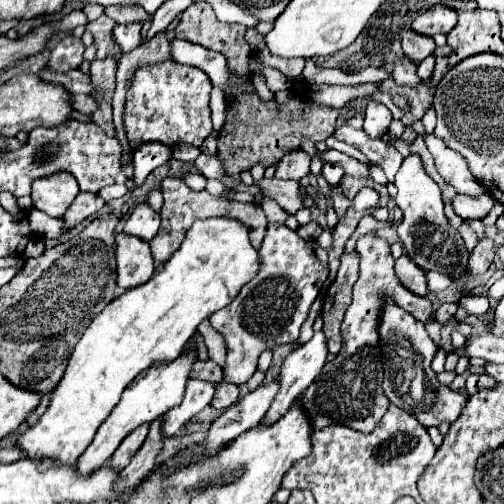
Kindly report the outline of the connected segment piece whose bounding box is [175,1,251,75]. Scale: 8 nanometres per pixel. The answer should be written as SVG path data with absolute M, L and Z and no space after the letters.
M199 1L197 5L191 5L189 9L185 9L185 11L181 13L179 25L175 27L175 37L177 37L177 39L187 39L187 41L197 43L197 45L203 45L203 47L207 47L207 49L219 51L219 53L223 53L223 55L227 57L227 61L229 61L233 73L245 73L245 75L249 75L249 71L247 71L247 61L249 61L251 49L249 49L249 45L245 43L243 33L245 33L245 27L243 27L241 23L229 25L229 23L219 21L219 19L215 17L215 13L213 13L213 7L211 7L209 3L203 3L203 1Z

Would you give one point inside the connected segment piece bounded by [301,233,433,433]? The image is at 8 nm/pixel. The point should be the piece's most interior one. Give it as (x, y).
(348, 392)

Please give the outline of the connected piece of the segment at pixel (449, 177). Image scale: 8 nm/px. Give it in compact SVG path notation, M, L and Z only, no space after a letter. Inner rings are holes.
M420 120L413 122L412 128L417 134L425 135L423 139L427 143L427 149L431 151L431 155L435 159L437 171L441 173L441 177L449 185L453 185L457 189L457 193L473 195L473 197L485 193L485 187L473 177L473 173L469 173L467 161L457 151L449 149L439 137L435 137L433 134L427 135Z

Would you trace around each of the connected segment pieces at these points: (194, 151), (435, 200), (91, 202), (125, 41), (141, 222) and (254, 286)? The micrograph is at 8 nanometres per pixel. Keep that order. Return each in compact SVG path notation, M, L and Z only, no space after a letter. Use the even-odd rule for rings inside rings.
M177 144L172 147L172 156L175 159L193 162L201 154L200 148L185 146L183 144Z
M409 155L407 159L403 159L403 165L399 173L395 175L395 185L399 189L395 201L397 201L397 207L403 211L403 221L397 231L399 231L399 239L405 253L425 271L441 271L441 273L453 275L455 279L465 279L465 265L469 255L465 251L463 239L445 217L441 189L427 175L419 155ZM457 269L459 269L459 275L455 275Z
M79 193L79 197L73 201L73 205L69 207L67 215L63 217L65 227L79 225L83 219L87 219L93 213L97 213L103 205L105 205L105 201L97 193Z
M117 25L113 35L119 41L123 53L129 53L141 45L141 25Z
M141 203L135 207L135 211L131 213L131 217L125 221L125 233L135 235L143 241L149 241L157 235L159 229L159 213L151 209L149 203Z
M269 223L261 243L261 269L241 293L225 307L209 317L211 327L223 333L227 341L227 361L223 365L223 383L247 383L257 371L257 359L265 349L293 343L299 339L301 325L313 301L329 275L327 251L315 241L307 241L283 223Z

